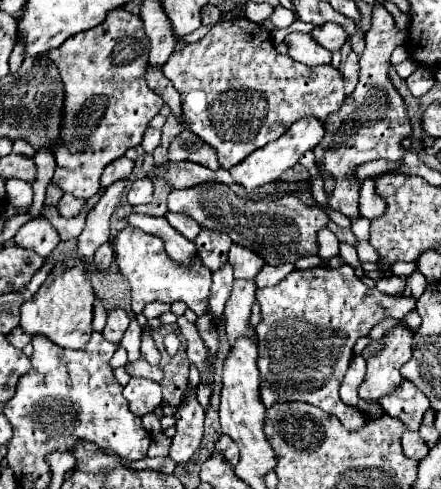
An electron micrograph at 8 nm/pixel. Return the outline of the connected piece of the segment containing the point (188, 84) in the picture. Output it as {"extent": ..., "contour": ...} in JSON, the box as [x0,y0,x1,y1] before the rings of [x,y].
{"extent":[163,17,345,169],"contour":[[[245,17],[217,21],[203,39],[171,53],[163,73],[181,93],[185,123],[205,143],[217,149],[223,169],[231,169],[253,151],[279,139],[299,117],[315,115],[323,121],[327,115],[339,111],[345,99],[343,77],[333,65],[307,67],[293,61],[289,55],[277,53],[271,33],[263,25],[257,25]]]}

